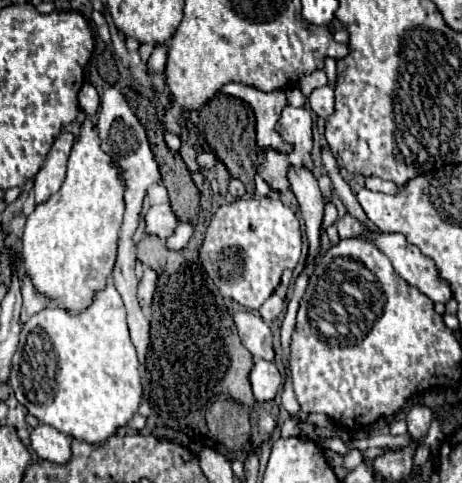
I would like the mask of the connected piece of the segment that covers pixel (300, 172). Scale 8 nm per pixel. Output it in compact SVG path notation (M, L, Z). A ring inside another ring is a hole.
M290 166L286 174L290 182L290 190L298 198L302 218L306 222L306 234L310 242L310 256L312 258L320 248L320 224L324 216L324 198L318 188L318 180L314 178L312 170L304 166Z

